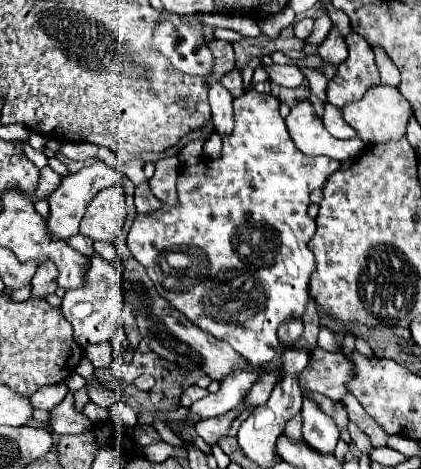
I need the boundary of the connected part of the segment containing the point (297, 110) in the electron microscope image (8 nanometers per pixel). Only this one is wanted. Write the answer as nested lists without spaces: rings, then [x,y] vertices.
[[[297,99],[285,121],[295,145],[307,155],[327,155],[337,161],[349,161],[365,149],[365,143],[357,137],[335,139],[329,135],[321,125],[321,119],[315,117],[309,99]]]

